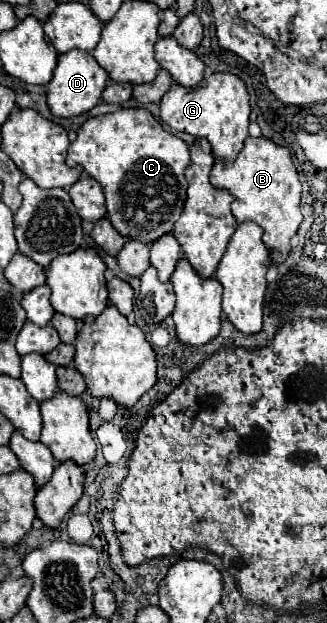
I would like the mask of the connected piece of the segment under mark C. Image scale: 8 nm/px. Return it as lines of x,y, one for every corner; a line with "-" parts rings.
130,108
130,110
120,110
116,114
104,114
86,120
78,130
76,140
68,148
66,164
74,166
74,162
80,164
84,172
88,172
88,176
102,186
106,196
108,220
124,238
152,244
158,238
172,232
174,222
180,218
186,202
184,170
190,164
190,150
186,142
166,132
164,126
148,110

